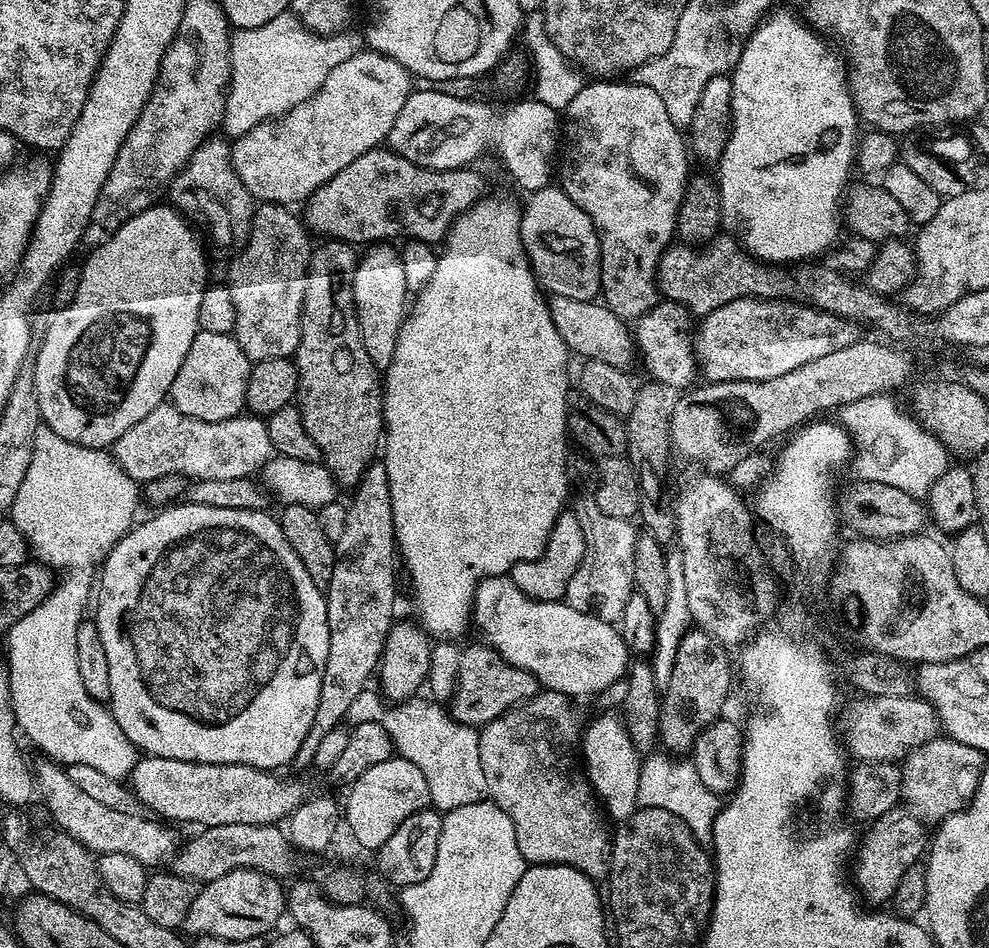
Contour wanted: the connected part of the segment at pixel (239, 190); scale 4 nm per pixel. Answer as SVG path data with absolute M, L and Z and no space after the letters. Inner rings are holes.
M209 138L198 146L198 150L186 162L186 166L171 184L166 193L171 207L185 220L191 222L203 235L207 243L220 252L235 253L244 247L252 229L254 197L238 178L232 165L232 144L227 139Z

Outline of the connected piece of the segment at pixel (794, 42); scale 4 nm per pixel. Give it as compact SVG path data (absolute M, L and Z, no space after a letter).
M769 11L763 17L762 22L757 24L751 36L744 41L744 49L741 50L738 62L730 73L732 77L732 118L728 141L718 165L720 219L723 227L736 237L740 247L749 256L755 256L757 261L769 266L796 266L801 262L823 257L836 244L834 242L840 236L840 228L842 232L842 197L849 187L848 175L854 172L858 143L858 131L856 132L858 113L856 103L852 101L852 92L848 89L848 69L843 55L816 29L808 27L795 11L787 11Z

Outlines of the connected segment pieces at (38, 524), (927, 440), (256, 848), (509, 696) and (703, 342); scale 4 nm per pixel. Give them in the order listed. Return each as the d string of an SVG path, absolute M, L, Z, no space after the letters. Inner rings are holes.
M42 426L34 436L30 470L26 470L26 478L22 478L22 486L18 486L18 498L14 498L10 509L11 522L26 538L31 555L39 563L64 575L64 581L61 584L59 581L37 608L30 610L30 614L23 616L6 633L6 663L16 727L44 751L47 759L55 760L61 766L85 764L108 780L131 777L138 749L126 738L126 734L122 734L111 711L101 701L92 698L86 692L86 686L82 686L82 677L78 674L78 626L86 618L84 607L90 604L88 587L91 584L93 587L98 569L109 550L132 531L137 519L136 507L141 504L141 485L129 478L105 449L75 444L54 434L52 428Z
M891 395L867 396L838 410L838 423L852 437L856 476L870 482L898 486L906 494L927 497L929 490L950 467L950 453L911 411L896 408Z
M227 824L204 828L201 833L172 857L170 871L174 874L207 882L239 868L256 868L259 872L277 870L288 860L290 841L279 827L271 824Z
M475 642L460 656L460 665L456 668L456 689L452 692L452 708L450 715L453 720L460 724L471 724L473 726L483 726L490 723L494 718L498 718L504 712L509 712L518 704L523 704L525 700L532 699L537 692L541 691L540 683L526 670L516 668L513 664L507 664L497 652L488 647L483 642Z
M747 296L734 302L726 302L726 306L718 306L709 316L699 321L694 332L694 347L698 372L705 381L717 384L731 380L769 380L782 374L790 374L790 370L798 370L806 366L806 362L814 362L826 354L834 354L834 350L842 350L842 346L850 346L858 339L858 328L853 321L833 312L823 312L820 308L805 306L800 302L785 302L780 298L757 298Z

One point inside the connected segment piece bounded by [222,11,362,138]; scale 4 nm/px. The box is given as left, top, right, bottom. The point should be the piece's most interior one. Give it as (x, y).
(275, 67)

